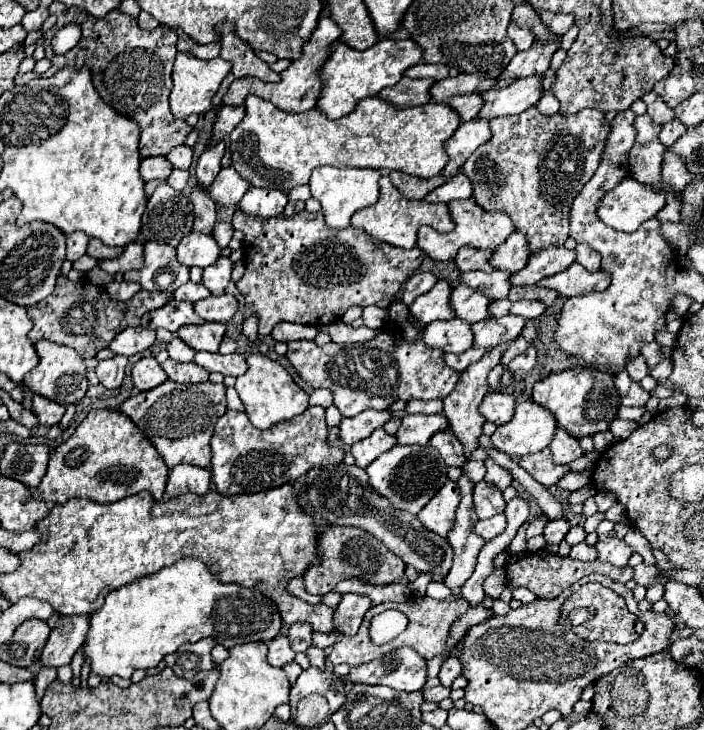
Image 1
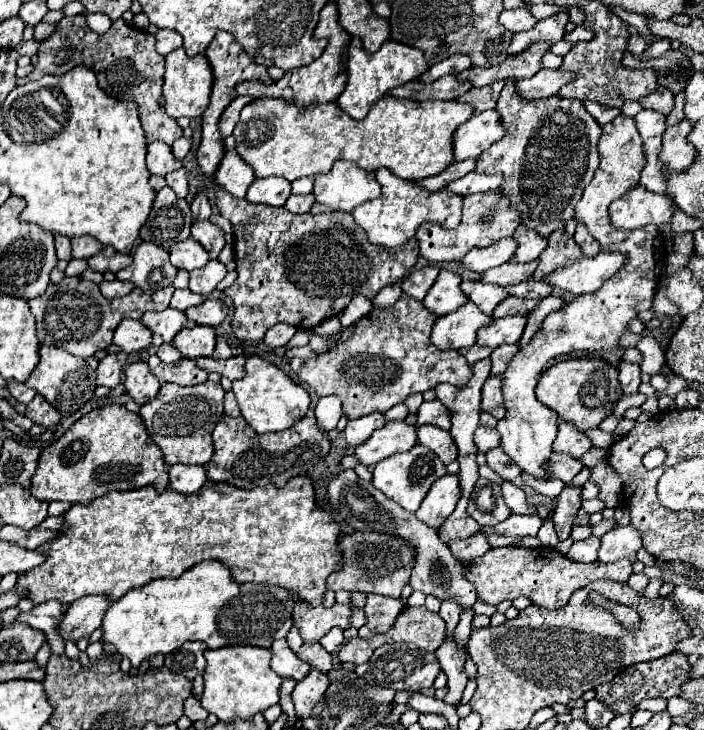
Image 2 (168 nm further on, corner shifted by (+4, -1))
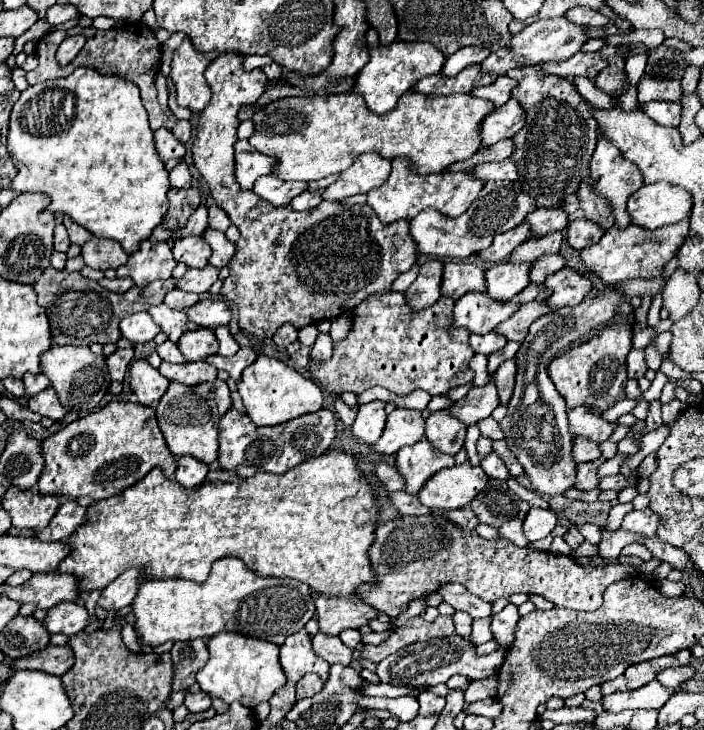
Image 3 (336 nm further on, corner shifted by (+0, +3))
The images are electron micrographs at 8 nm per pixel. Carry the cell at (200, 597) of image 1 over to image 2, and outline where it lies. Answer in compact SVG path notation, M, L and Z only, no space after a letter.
M204 560L194 568L186 570L180 578L158 578L142 588L130 590L126 596L116 600L104 616L102 640L114 644L122 656L126 656L134 668L140 666L144 658L154 654L168 654L180 648L188 640L202 640L208 648L222 648L234 644L250 644L270 648L278 638L284 638L292 628L292 608L294 600L286 588L270 584L238 584L230 578L230 570L218 560Z

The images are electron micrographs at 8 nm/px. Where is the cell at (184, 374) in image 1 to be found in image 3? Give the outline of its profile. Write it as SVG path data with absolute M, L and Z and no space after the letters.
M204 360L198 362L184 362L184 364L172 364L172 362L162 362L160 364L160 374L166 376L168 380L180 382L180 384L202 384L202 382L212 382L216 380L218 370L214 366L210 366Z

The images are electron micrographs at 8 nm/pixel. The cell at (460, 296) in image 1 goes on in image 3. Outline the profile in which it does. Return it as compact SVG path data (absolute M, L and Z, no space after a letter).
M502 262L488 268L484 272L486 294L494 300L508 302L530 284L526 272L530 272L530 264L518 264L518 268L514 268L514 264Z

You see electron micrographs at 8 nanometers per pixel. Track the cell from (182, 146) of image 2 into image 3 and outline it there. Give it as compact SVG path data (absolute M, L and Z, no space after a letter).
M180 120L174 128L172 128L172 132L174 132L174 136L182 142L182 144L186 144L188 140L190 140L190 134L192 134L192 126L190 126L190 122L186 122L186 120Z

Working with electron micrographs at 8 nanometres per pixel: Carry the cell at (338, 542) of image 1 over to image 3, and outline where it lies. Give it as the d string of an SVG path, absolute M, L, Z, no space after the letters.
M440 514L432 516L398 516L390 522L384 522L374 532L374 542L370 546L370 562L372 572L376 576L374 582L360 584L358 596L372 608L396 618L412 598L422 598L434 592L442 582L458 582L466 586L470 594L480 596L484 602L496 602L500 598L508 598L516 592L524 594L540 594L550 600L556 608L570 608L570 610L596 610L602 606L602 594L606 586L612 582L636 576L636 566L628 562L616 562L606 566L580 566L572 556L558 556L552 552L538 552L532 548L520 548L506 538L500 540L484 540L476 532L462 536L460 528L442 518Z

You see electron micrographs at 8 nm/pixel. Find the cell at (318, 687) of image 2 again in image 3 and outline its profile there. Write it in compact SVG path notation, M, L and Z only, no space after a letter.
M306 674L298 684L296 684L296 696L298 698L310 698L314 694L318 694L322 690L324 682L320 676L314 676L314 674Z

